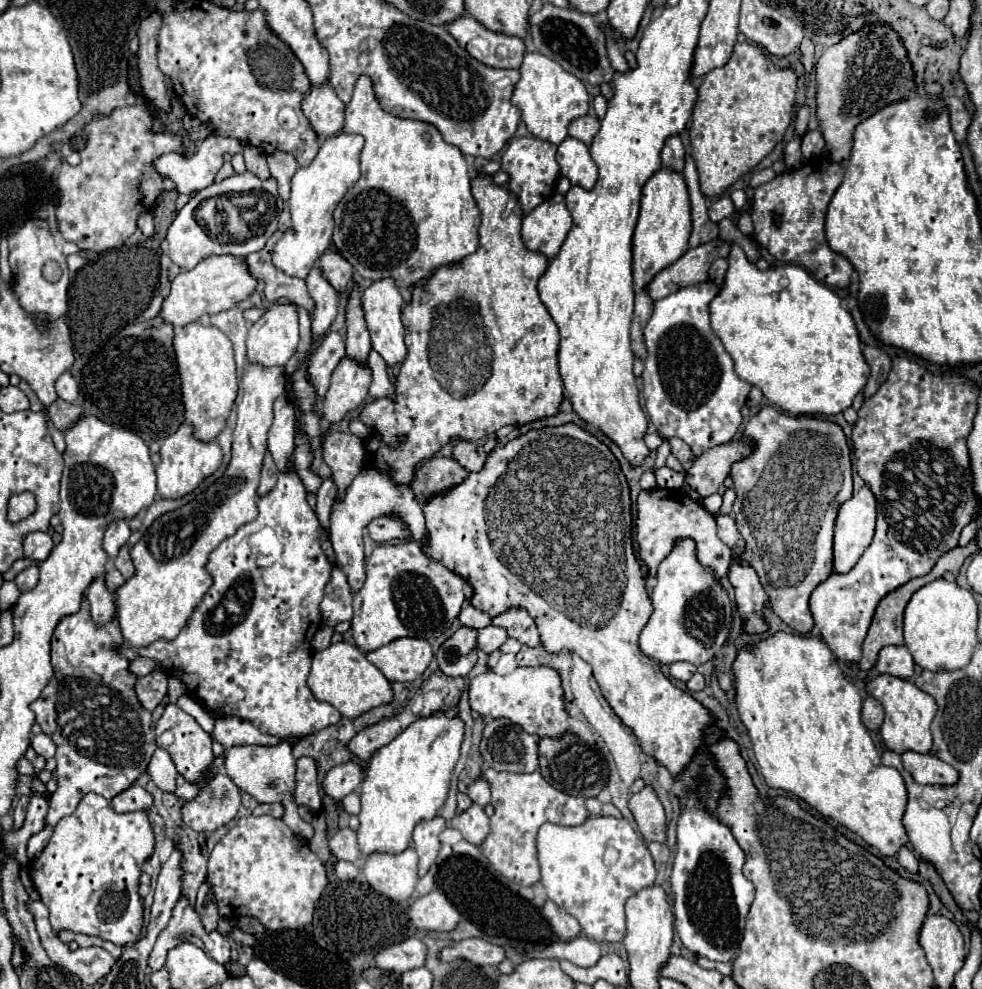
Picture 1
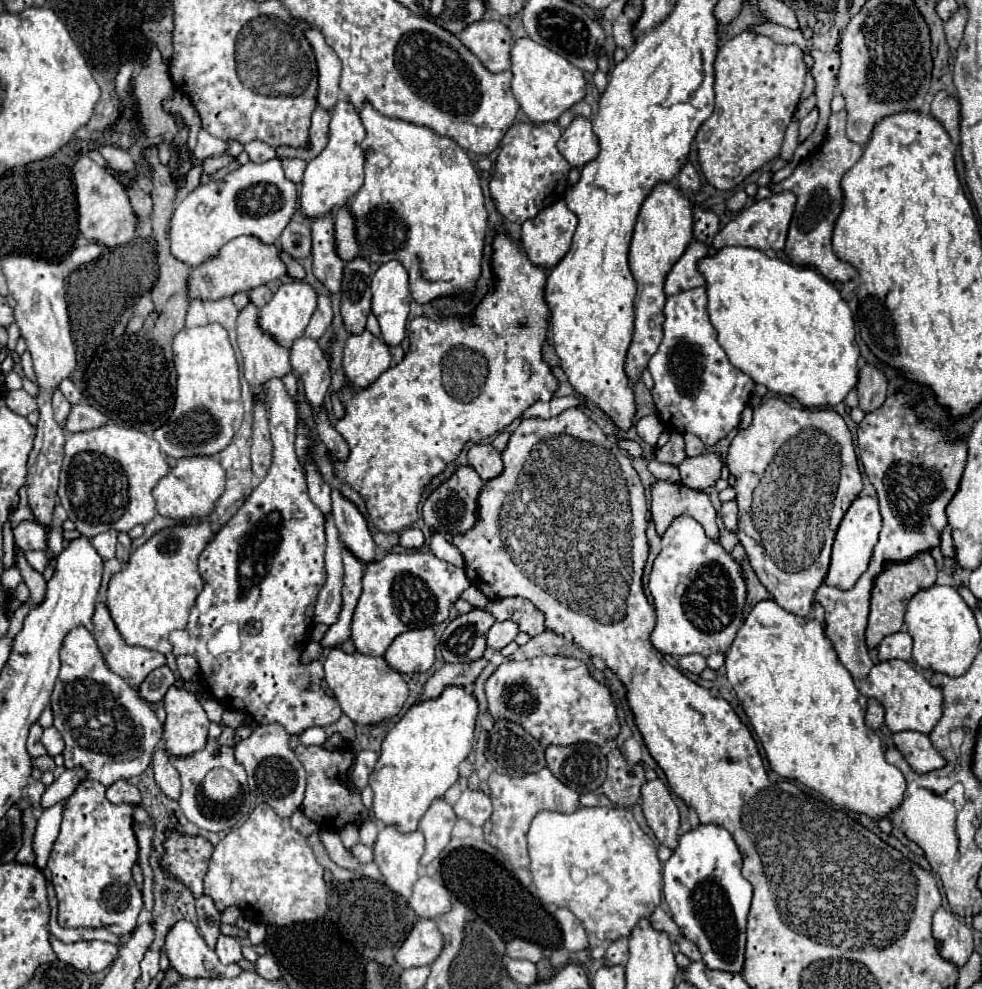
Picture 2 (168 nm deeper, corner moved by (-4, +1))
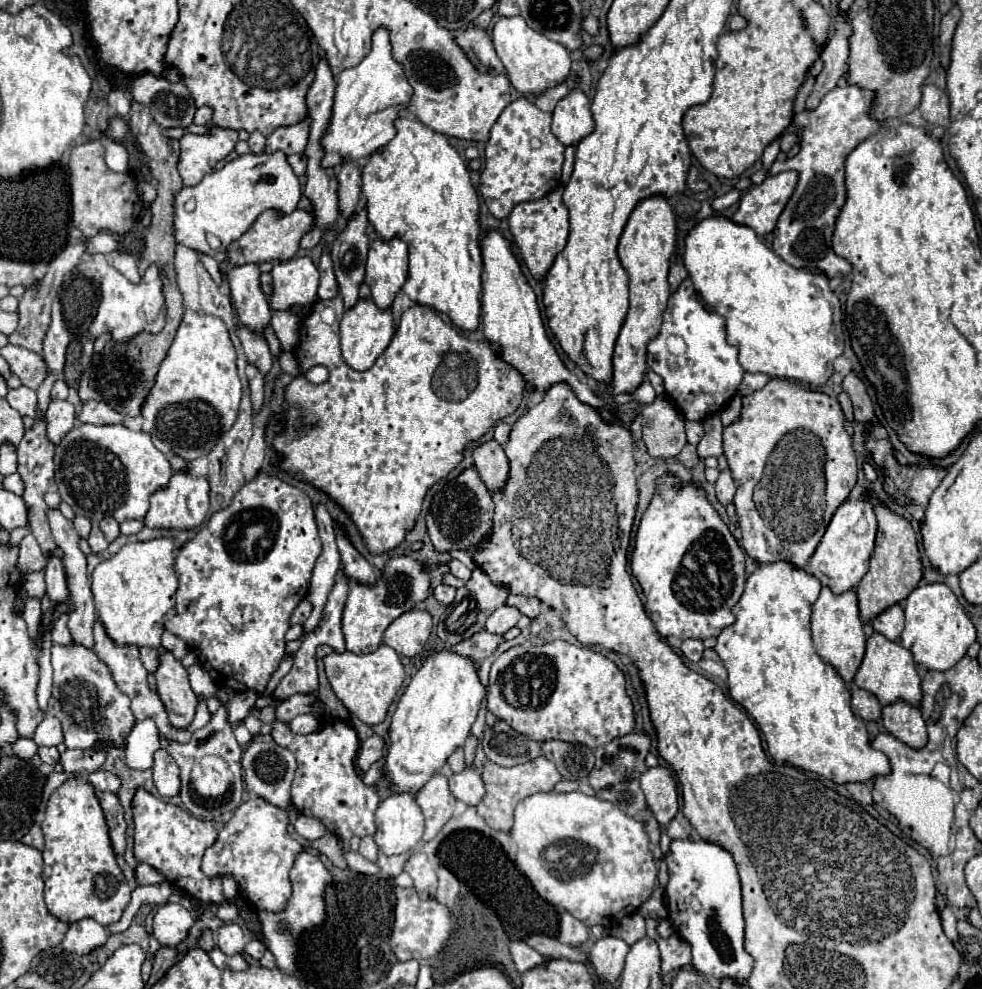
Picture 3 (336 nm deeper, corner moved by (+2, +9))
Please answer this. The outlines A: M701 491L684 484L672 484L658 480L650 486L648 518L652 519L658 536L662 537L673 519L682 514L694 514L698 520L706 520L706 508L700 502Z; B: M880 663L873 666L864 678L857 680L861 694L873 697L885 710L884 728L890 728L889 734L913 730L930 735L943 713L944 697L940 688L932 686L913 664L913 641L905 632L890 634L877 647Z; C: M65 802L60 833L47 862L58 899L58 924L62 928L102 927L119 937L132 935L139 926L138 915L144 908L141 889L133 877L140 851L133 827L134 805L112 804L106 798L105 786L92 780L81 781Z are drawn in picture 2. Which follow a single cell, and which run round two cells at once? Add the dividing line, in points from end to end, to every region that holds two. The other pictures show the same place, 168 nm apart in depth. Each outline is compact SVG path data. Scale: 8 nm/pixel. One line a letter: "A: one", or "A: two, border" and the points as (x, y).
A: one
B: two, border (880, 662), (896, 658), (903, 659), (912, 664)
C: one

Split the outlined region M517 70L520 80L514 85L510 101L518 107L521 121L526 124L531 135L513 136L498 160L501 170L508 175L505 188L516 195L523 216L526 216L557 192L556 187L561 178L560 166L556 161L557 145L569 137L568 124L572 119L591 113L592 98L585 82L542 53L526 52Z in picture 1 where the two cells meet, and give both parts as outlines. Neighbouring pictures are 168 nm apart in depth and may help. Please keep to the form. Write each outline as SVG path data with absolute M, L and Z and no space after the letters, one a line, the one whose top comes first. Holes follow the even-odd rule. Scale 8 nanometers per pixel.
M539 52L524 54L519 69L520 80L514 85L512 101L521 113L521 121L533 137L545 139L554 145L560 145L568 135L568 124L577 116L591 113L591 95L585 82L560 67L556 60L549 59Z
M531 135L513 136L513 139L505 146L505 150L498 159L501 170L508 175L508 183L505 188L516 195L523 216L526 216L557 192L556 187L561 178L560 166L556 161L557 145Z

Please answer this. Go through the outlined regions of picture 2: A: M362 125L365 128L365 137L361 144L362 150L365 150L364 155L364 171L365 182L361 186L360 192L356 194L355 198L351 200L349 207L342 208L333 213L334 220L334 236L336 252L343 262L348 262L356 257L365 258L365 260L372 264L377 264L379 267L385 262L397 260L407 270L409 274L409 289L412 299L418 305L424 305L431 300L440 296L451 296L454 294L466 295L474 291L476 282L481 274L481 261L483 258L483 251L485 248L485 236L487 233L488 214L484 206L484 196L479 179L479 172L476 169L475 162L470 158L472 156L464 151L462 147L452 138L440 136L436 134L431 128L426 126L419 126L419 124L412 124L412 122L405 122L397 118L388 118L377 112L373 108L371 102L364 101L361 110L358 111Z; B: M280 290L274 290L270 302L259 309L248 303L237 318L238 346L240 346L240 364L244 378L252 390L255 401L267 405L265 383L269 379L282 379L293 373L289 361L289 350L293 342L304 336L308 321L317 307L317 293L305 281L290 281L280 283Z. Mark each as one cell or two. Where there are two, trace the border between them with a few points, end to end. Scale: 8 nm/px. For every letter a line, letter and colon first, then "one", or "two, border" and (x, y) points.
A: two, border (349, 207), (354, 232), (359, 256)
B: two, border (259, 309), (256, 318), (257, 325), (288, 351)

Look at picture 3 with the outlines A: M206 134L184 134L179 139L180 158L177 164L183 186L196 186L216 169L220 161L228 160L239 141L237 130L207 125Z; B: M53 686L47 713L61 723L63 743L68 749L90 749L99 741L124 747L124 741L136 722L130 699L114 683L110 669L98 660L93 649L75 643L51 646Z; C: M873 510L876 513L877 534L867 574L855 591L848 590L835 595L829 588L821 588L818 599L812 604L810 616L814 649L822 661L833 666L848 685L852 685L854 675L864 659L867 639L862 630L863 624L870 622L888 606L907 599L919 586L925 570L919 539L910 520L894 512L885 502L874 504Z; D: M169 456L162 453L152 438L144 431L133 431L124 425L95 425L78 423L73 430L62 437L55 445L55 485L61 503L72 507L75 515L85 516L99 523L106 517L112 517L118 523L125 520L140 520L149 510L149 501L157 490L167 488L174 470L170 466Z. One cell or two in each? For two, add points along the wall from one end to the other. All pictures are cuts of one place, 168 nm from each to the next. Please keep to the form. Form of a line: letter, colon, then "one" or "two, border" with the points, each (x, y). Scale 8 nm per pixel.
A: one
B: one
C: two, border (855, 591), (858, 613), (863, 623)
D: one

